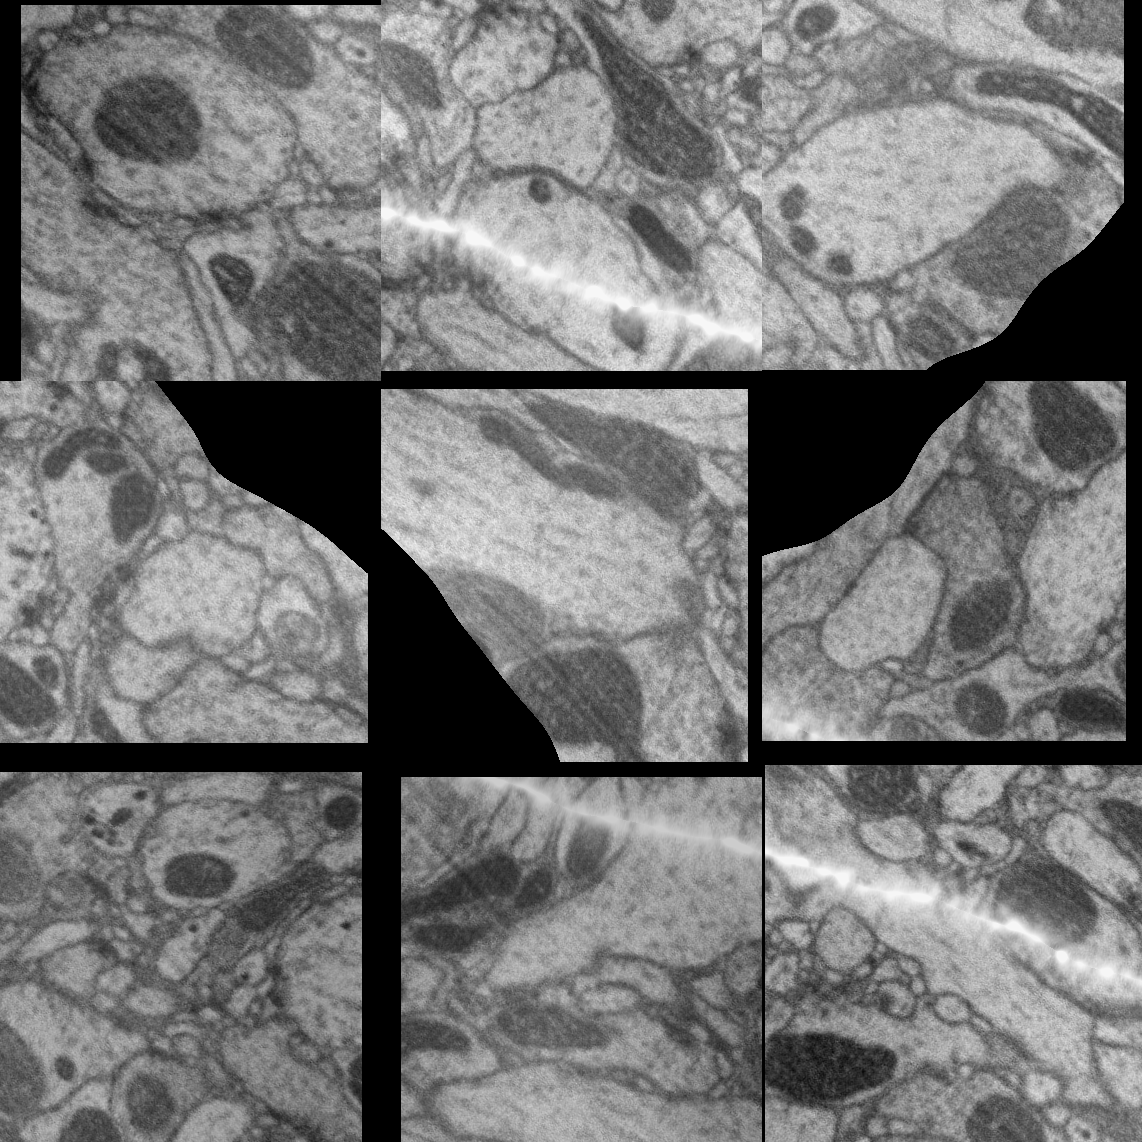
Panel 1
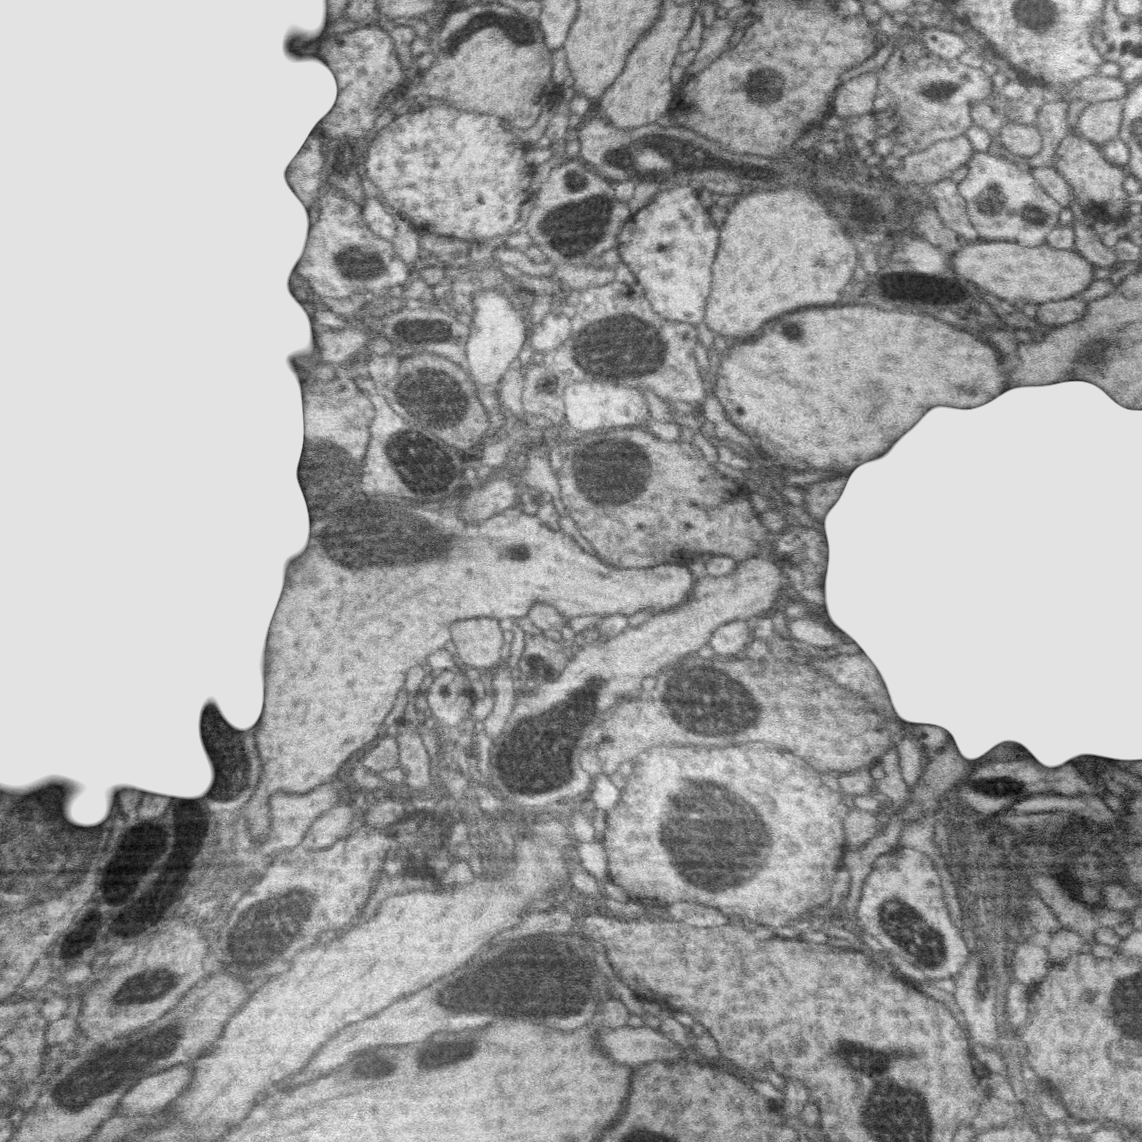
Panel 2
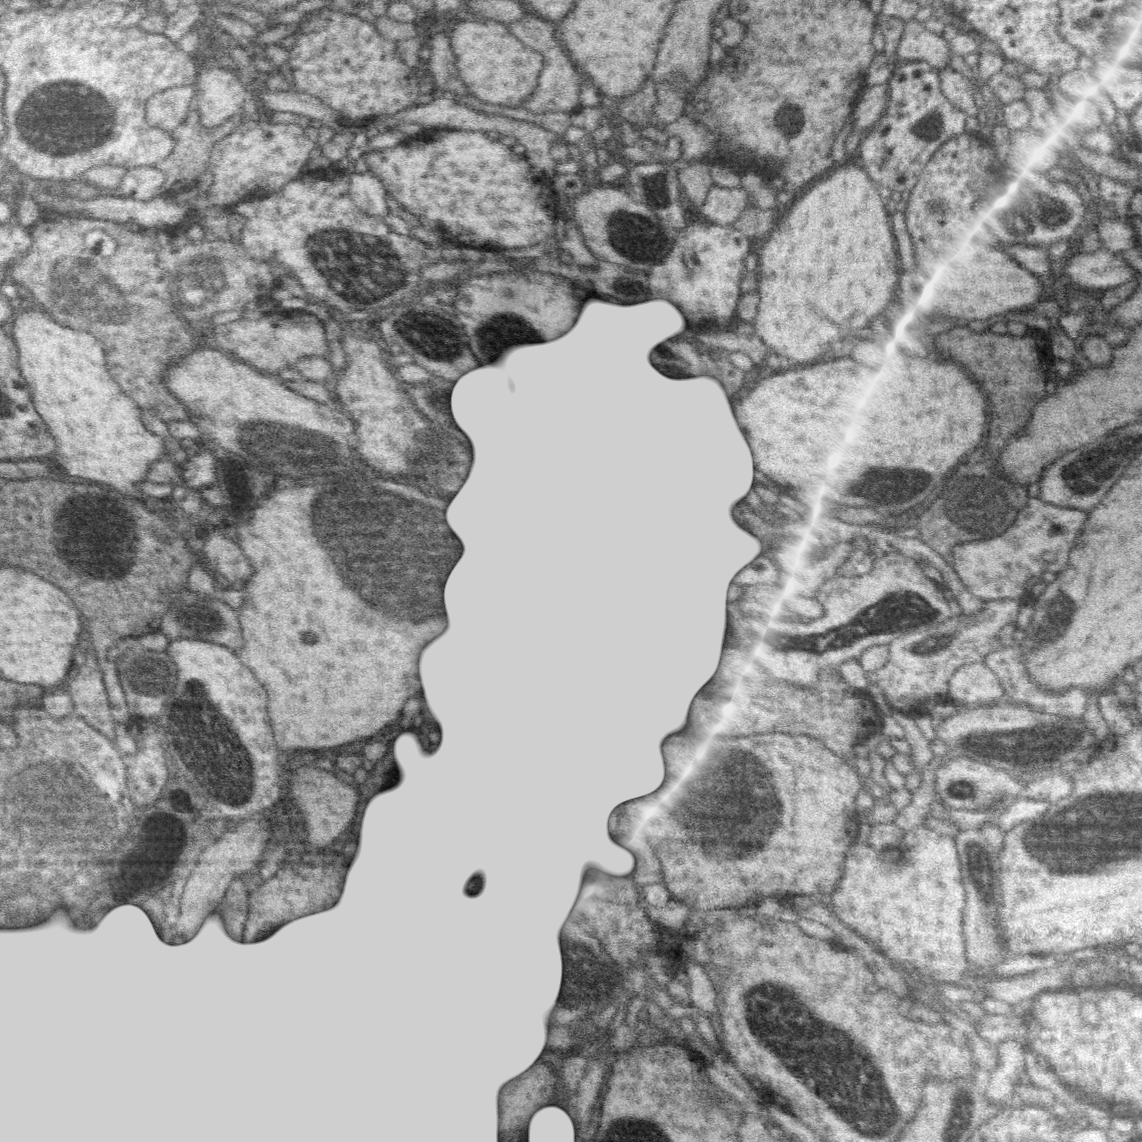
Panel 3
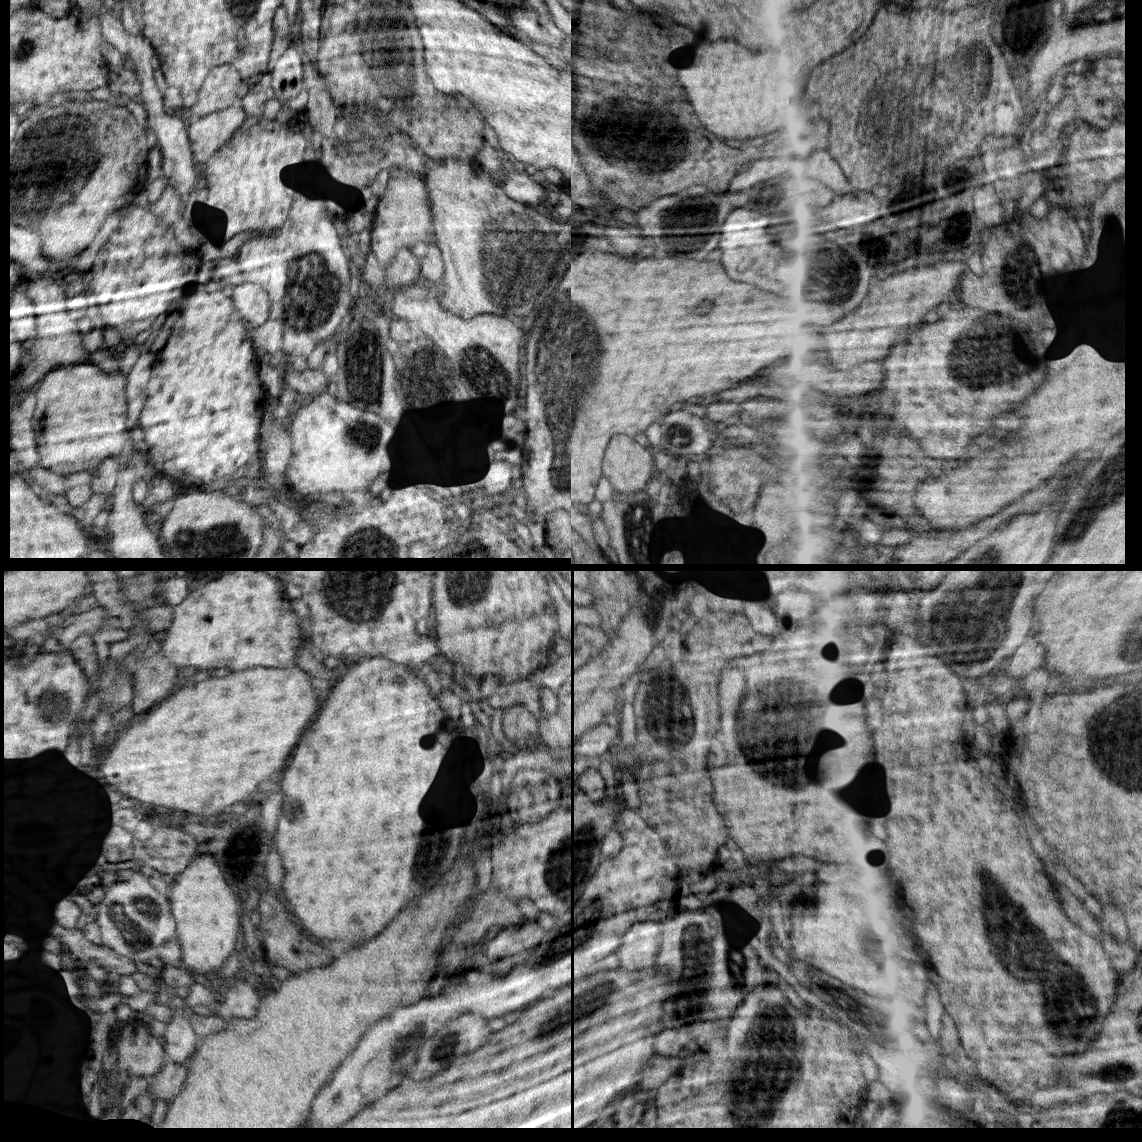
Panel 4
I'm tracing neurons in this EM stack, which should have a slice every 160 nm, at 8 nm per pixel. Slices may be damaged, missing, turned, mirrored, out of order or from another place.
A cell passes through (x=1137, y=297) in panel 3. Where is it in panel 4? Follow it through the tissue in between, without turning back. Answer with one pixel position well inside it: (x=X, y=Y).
(x=164, y=1087)

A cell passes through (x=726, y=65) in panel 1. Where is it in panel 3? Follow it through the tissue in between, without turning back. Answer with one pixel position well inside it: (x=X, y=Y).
(x=873, y=105)

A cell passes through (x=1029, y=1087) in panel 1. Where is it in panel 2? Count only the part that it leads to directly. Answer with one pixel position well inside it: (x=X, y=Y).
(x=729, y=641)

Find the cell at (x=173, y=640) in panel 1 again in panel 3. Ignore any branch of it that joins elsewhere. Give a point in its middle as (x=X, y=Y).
(x=613, y=39)

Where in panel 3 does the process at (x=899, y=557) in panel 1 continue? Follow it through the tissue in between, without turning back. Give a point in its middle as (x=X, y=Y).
(x=29, y=622)

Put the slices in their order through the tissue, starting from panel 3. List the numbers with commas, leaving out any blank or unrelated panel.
3, 4, 2, 1

